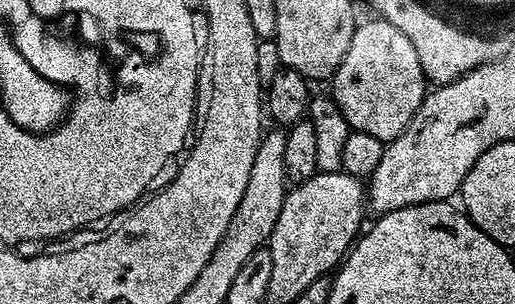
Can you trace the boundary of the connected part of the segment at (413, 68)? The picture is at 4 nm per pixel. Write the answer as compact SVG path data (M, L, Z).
M381 18L370 19L374 20L366 20L363 24L361 21L355 27L348 54L344 54L344 62L340 62L333 74L332 95L353 131L372 134L372 138L389 142L395 140L417 116L422 99L428 91L428 81L420 66L420 58L416 58L416 49L412 47L412 42L408 42L408 38L404 38L404 34L396 30L392 22Z

